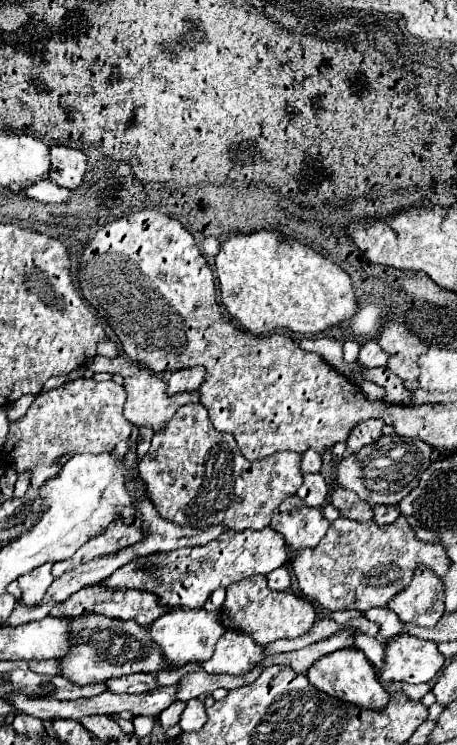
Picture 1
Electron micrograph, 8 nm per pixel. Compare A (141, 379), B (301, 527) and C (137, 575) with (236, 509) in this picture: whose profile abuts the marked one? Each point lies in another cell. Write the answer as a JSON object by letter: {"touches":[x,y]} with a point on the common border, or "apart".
{"A":{"touches":[175,412]},"B":{"touches":[278,506]},"C":{"touches":[248,528]}}

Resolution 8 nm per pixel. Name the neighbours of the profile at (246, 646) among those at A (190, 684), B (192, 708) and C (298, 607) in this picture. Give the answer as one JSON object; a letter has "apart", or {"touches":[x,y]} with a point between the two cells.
{"A":{"touches":[227,673]},"B":"apart","C":{"touches":[247,634]}}

